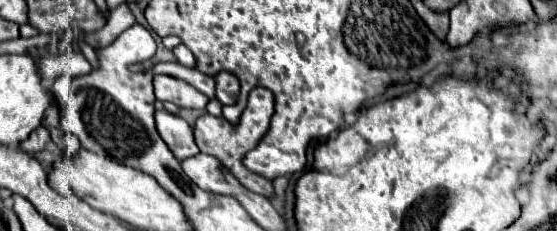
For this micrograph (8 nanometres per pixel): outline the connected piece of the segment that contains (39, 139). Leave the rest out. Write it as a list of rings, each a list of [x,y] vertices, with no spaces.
[[[39,127],[39,129],[33,131],[19,147],[21,147],[23,151],[27,151],[27,153],[37,153],[37,151],[43,151],[49,141],[51,141],[51,139],[49,139],[49,131],[43,129],[43,127]]]

